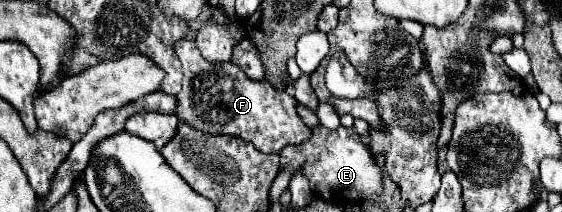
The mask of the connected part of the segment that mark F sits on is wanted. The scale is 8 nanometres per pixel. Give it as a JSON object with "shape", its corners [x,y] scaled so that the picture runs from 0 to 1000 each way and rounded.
{"shape":[[[322,184],[308,222],[315,278],[326,307],[326,429],[315,439],[319,467],[319,514],[311,514],[311,542],[326,561],[333,590],[372,627],[372,637],[415,637],[429,646],[432,665],[450,675],[461,712],[468,722],[496,722],[507,684],[525,684],[553,646],[553,608],[532,561],[525,524],[525,467],[511,429],[489,429],[475,373],[450,382],[443,373],[432,325],[418,297],[368,297],[361,259],[354,250],[347,193],[340,184]]]}

